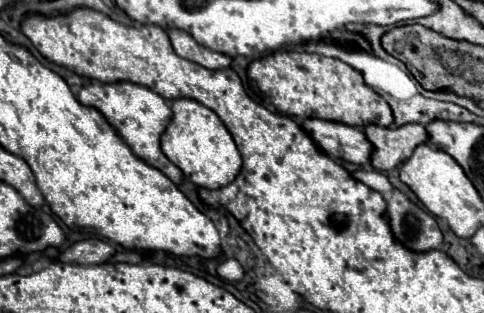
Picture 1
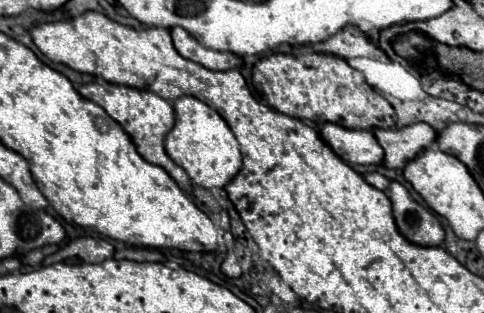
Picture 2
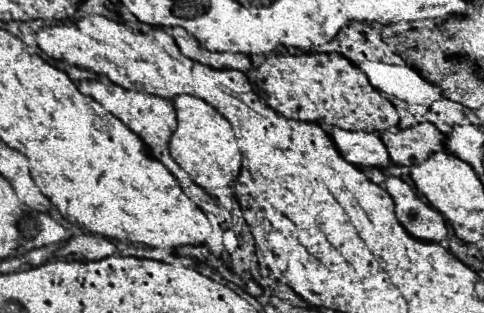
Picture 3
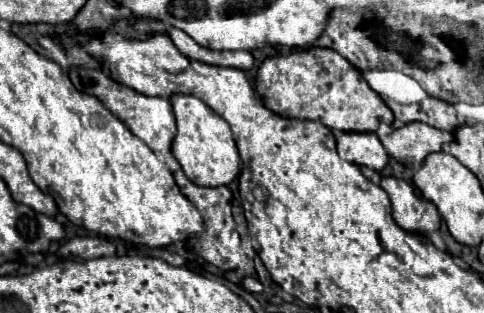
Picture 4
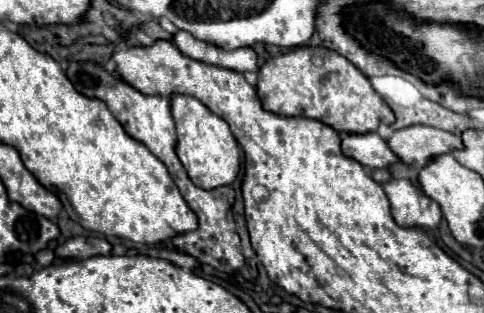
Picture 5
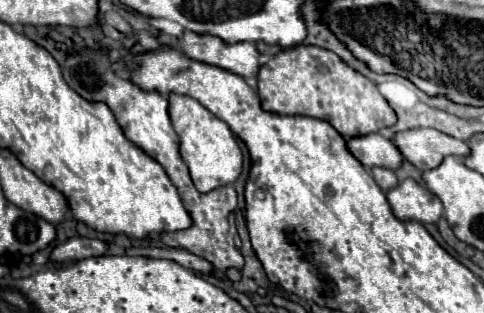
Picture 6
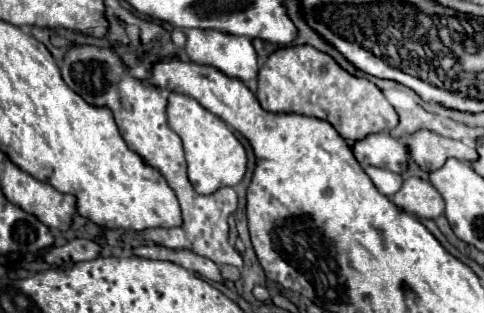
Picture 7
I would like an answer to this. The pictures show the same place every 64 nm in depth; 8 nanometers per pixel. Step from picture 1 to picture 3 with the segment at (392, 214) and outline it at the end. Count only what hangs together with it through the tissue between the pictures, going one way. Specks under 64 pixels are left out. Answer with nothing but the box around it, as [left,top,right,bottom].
[383,178,446,242]

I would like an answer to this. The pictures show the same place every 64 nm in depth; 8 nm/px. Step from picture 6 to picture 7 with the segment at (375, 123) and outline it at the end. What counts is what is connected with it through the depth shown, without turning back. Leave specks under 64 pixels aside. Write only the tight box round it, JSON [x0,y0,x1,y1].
[256,46,398,142]

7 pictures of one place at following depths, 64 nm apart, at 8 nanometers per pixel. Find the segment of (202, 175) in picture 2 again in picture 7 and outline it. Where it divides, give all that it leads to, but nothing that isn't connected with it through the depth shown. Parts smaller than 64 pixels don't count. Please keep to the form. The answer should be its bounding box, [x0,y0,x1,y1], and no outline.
[168,92,246,194]

